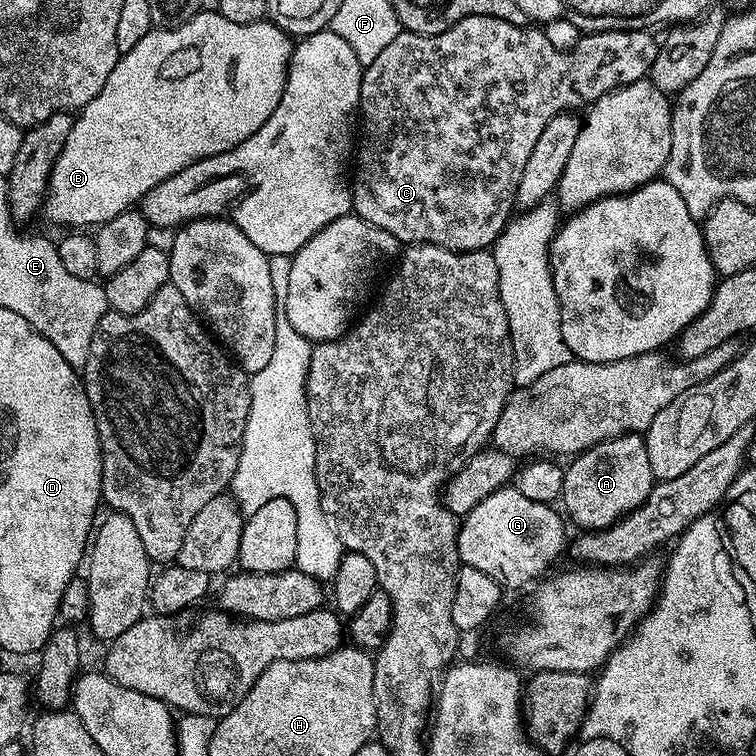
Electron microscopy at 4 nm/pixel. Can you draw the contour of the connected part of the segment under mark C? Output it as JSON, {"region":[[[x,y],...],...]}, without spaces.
{"region":[[[467,16],[462,18],[452,27],[447,28],[442,34],[418,34],[417,32],[400,31],[394,38],[394,42],[390,42],[390,46],[386,46],[386,50],[382,50],[382,54],[378,54],[378,58],[374,58],[374,62],[370,62],[364,68],[364,77],[362,78],[362,86],[360,87],[360,112],[362,113],[362,131],[358,136],[358,151],[354,156],[354,175],[351,177],[352,186],[352,212],[357,216],[361,216],[366,222],[370,222],[374,226],[378,226],[382,230],[386,230],[390,234],[394,234],[394,238],[399,240],[401,245],[409,244],[433,244],[434,246],[442,246],[449,248],[455,252],[483,252],[491,249],[495,245],[496,239],[504,233],[504,228],[508,225],[508,221],[514,216],[514,210],[517,207],[516,195],[518,194],[518,182],[522,182],[522,170],[526,170],[526,162],[530,158],[530,154],[534,151],[534,145],[538,143],[539,136],[546,126],[546,122],[550,122],[550,118],[554,118],[563,112],[571,112],[573,110],[587,109],[595,100],[602,98],[608,92],[613,92],[615,88],[621,88],[627,84],[633,84],[639,80],[645,79],[651,73],[654,66],[654,58],[658,58],[658,50],[661,41],[655,40],[651,31],[639,28],[638,30],[606,30],[605,32],[589,32],[581,35],[580,40],[573,48],[563,52],[558,50],[558,46],[550,43],[550,38],[546,38],[546,34],[539,27],[525,26],[522,24],[511,24],[502,18],[494,18],[493,16]]]}

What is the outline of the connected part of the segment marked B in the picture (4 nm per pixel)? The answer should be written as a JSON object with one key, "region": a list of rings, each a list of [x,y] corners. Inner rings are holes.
{"region":[[[201,10],[195,16],[191,16],[185,24],[153,27],[152,31],[146,34],[146,38],[142,38],[142,42],[134,46],[134,50],[121,55],[114,70],[110,70],[110,78],[106,78],[106,86],[102,86],[102,90],[98,90],[98,94],[90,98],[85,108],[79,109],[78,115],[72,121],[70,138],[66,138],[66,146],[62,146],[62,154],[58,162],[54,162],[48,179],[48,191],[42,205],[42,216],[44,212],[45,218],[50,223],[65,224],[68,230],[84,230],[87,229],[87,224],[99,226],[110,222],[110,218],[118,218],[118,214],[135,209],[149,190],[158,186],[158,182],[166,182],[166,178],[178,174],[178,170],[186,170],[186,166],[202,158],[210,158],[214,154],[234,150],[234,146],[246,142],[246,138],[250,138],[250,134],[258,131],[262,122],[266,122],[266,118],[274,114],[282,98],[282,90],[288,81],[288,63],[292,60],[294,47],[293,37],[267,18],[249,24],[239,24],[230,22],[230,18],[226,18],[218,10],[211,11]]]}

